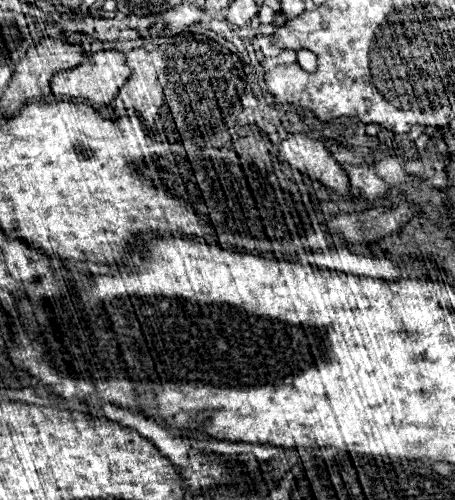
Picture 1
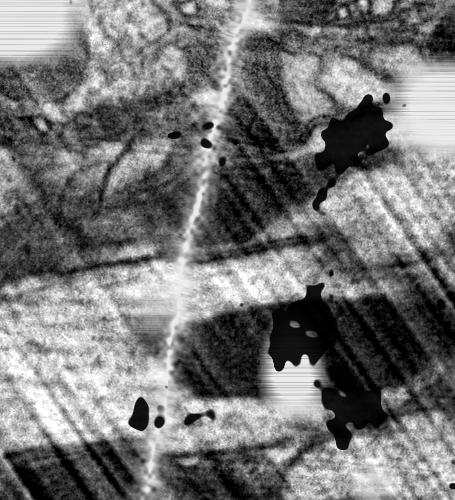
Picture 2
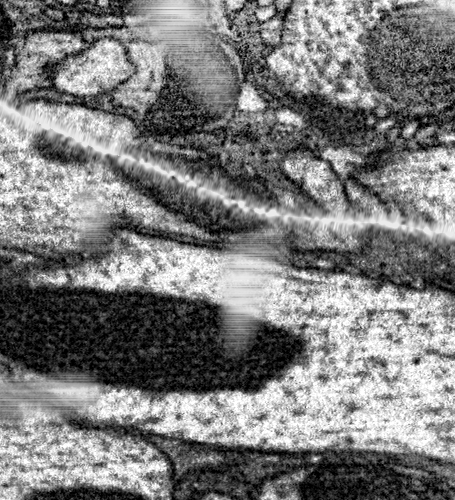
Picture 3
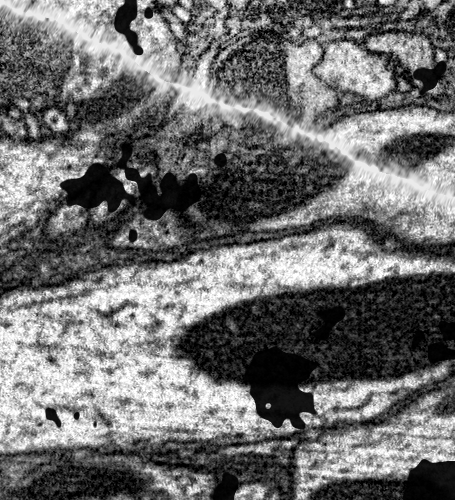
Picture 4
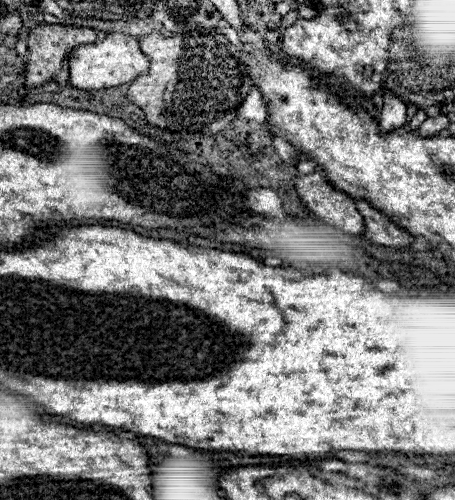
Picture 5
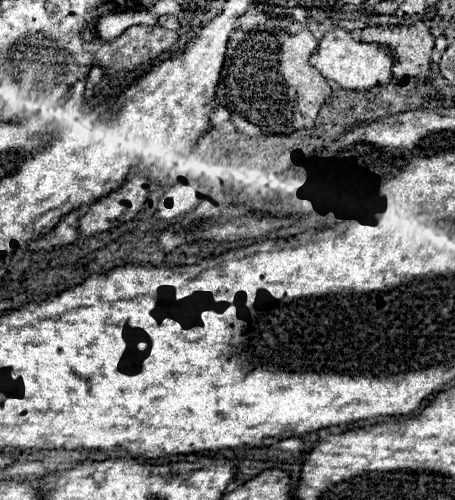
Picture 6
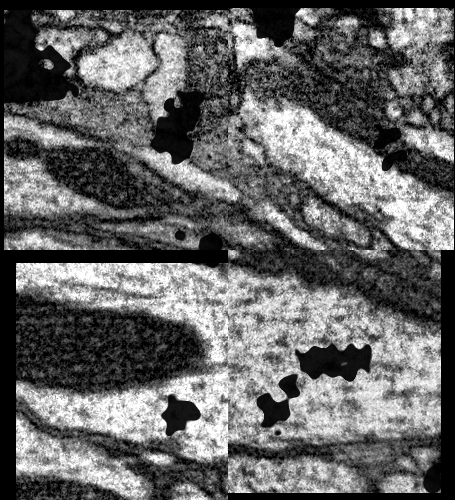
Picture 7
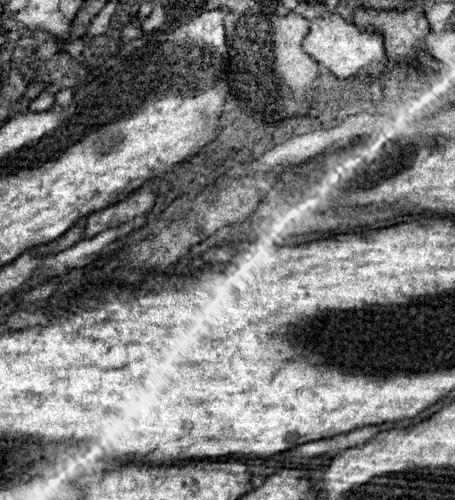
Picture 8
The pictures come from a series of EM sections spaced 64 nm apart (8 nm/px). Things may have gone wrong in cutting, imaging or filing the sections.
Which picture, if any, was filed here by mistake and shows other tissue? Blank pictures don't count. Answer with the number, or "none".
none

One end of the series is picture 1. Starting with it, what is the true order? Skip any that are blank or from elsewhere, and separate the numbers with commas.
1, 2, 3, 4, 5, 6, 7, 8

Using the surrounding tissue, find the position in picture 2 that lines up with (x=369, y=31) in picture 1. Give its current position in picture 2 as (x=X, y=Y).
(x=87, y=23)

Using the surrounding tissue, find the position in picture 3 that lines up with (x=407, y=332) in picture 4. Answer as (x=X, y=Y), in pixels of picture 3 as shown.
(x=49, y=337)

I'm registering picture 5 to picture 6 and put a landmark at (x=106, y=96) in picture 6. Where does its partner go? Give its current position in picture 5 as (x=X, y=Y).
(x=356, y=93)

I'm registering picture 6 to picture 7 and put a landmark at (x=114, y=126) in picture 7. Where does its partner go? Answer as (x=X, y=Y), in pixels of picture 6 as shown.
(x=352, y=119)

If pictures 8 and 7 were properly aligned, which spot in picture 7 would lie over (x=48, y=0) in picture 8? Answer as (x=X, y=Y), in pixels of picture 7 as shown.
(x=410, y=12)

